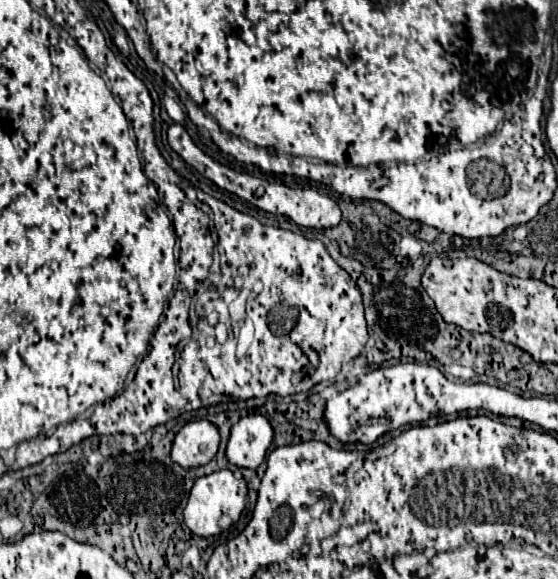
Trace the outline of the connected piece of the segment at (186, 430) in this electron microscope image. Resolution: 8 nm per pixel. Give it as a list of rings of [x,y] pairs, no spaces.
[[[208,420],[188,422],[180,428],[172,444],[172,460],[182,468],[198,468],[208,464],[220,446],[220,434]]]

